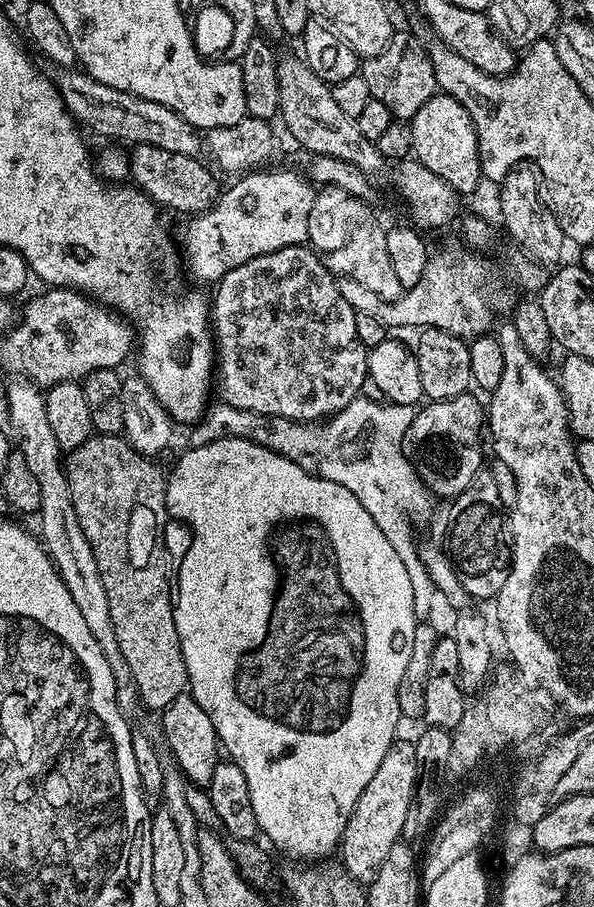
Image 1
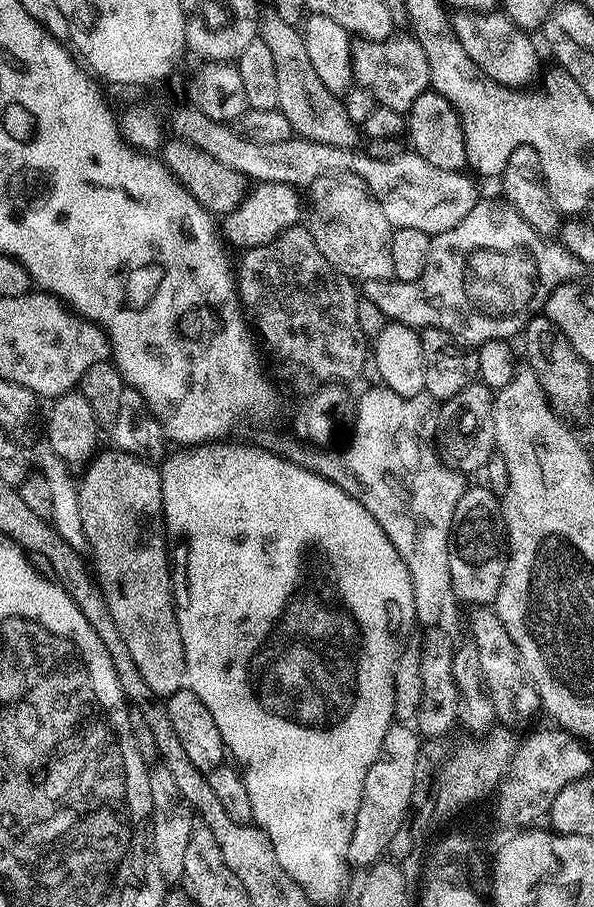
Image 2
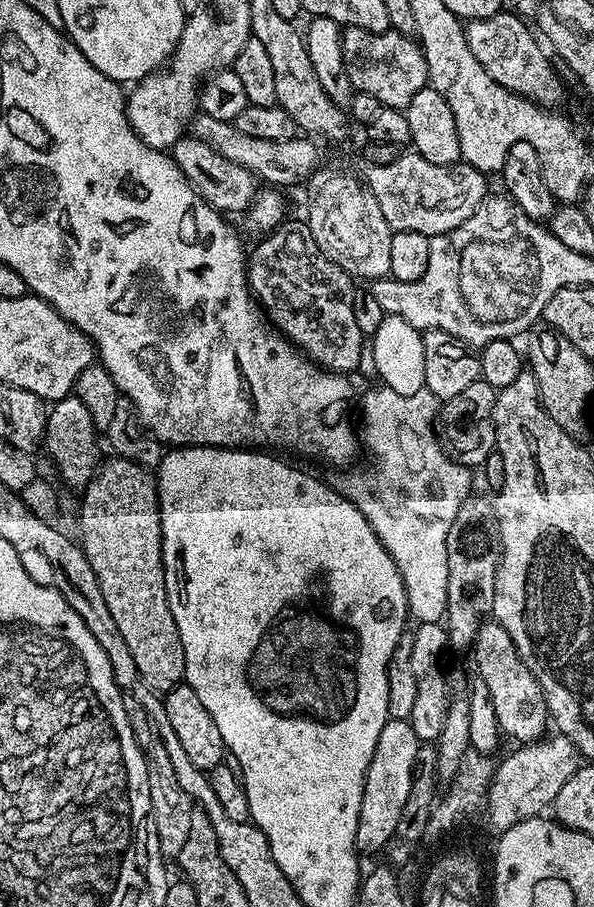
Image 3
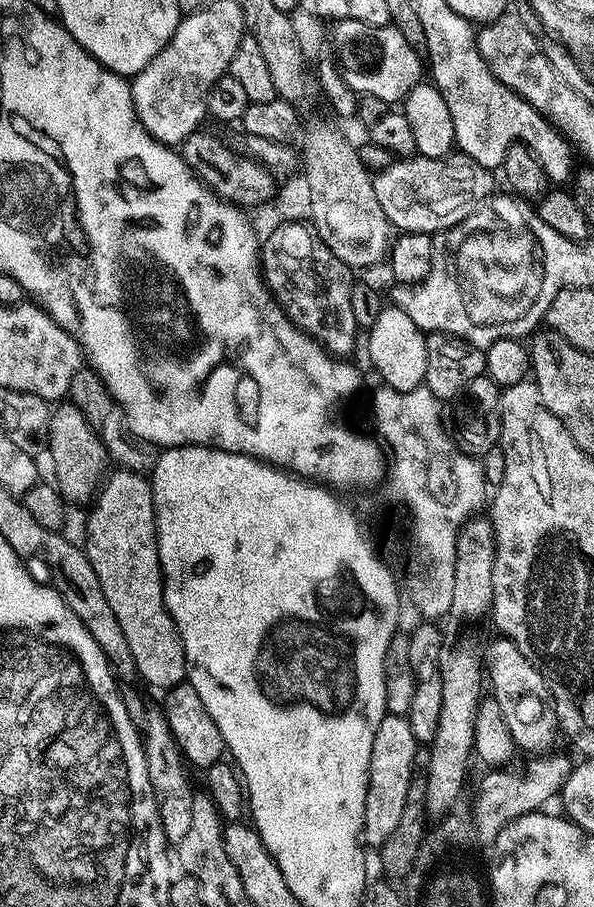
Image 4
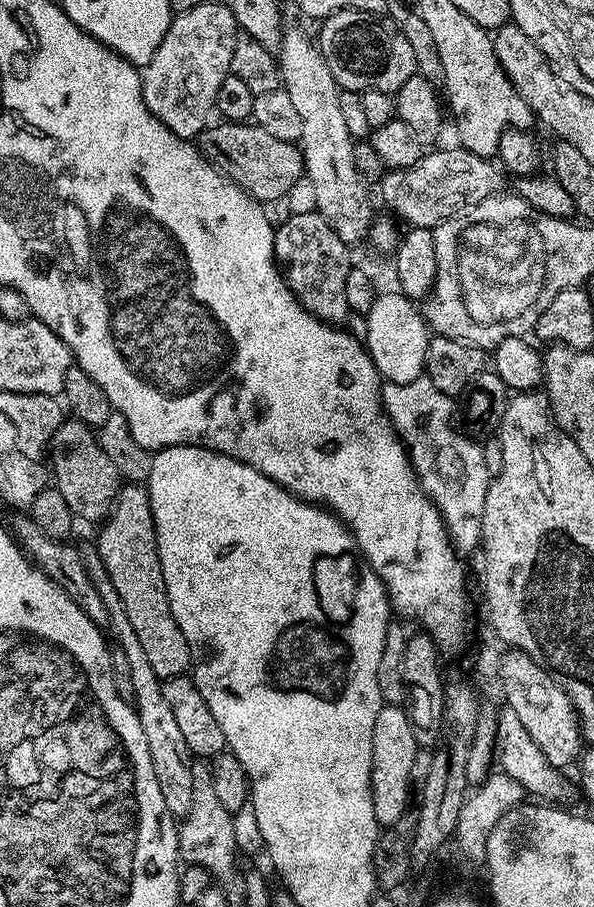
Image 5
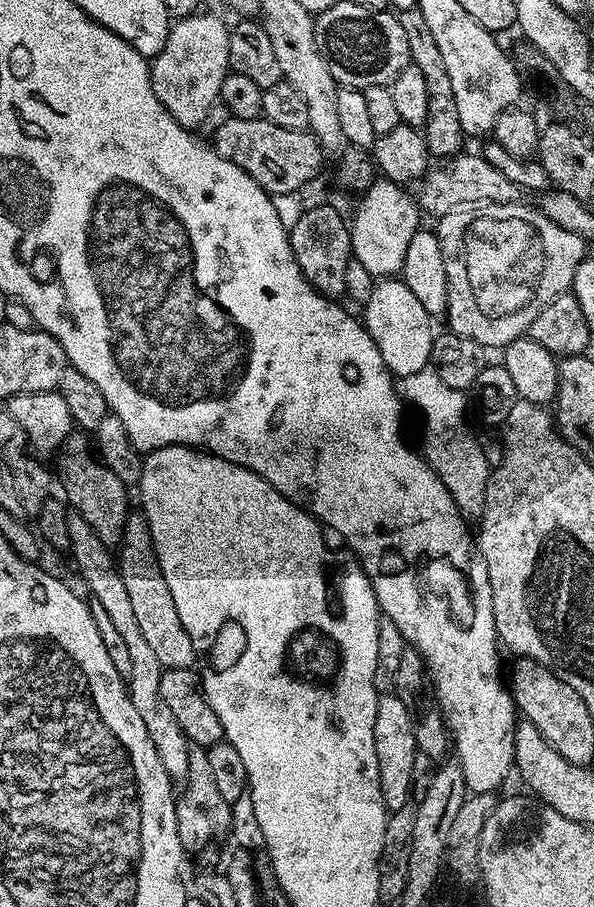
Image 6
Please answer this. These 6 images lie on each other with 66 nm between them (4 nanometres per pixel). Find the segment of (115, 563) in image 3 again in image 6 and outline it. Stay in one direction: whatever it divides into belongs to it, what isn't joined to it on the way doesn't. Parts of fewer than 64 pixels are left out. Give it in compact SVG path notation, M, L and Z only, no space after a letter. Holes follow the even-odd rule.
M132 514L128 517L124 536L118 545L118 567L130 598L130 607L134 610L134 619L138 621L146 643L154 649L158 662L164 669L192 668L198 645L190 642L190 634L186 634L186 626L182 626L182 618L178 618L178 610L174 610L174 597L170 595L170 586L166 586L162 566L152 545L148 521L143 515Z

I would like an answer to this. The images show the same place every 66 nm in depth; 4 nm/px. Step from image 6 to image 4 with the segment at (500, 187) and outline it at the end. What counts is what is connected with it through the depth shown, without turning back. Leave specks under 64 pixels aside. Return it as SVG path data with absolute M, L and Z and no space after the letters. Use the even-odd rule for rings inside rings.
M419 154L407 158L393 159L386 170L375 173L372 177L374 182L374 194L378 194L378 202L386 214L389 225L401 233L427 232L435 234L443 232L452 224L462 222L469 214L476 211L481 204L485 203L493 195L493 173L487 168L478 166L470 157L463 154L449 154L438 158L426 158Z

